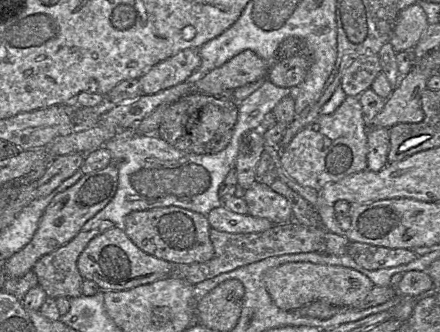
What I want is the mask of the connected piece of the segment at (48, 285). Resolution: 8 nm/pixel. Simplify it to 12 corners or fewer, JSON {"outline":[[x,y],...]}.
{"outline":[[102,220],[35,263],[47,297],[82,296],[78,258],[93,238],[113,227]]}

